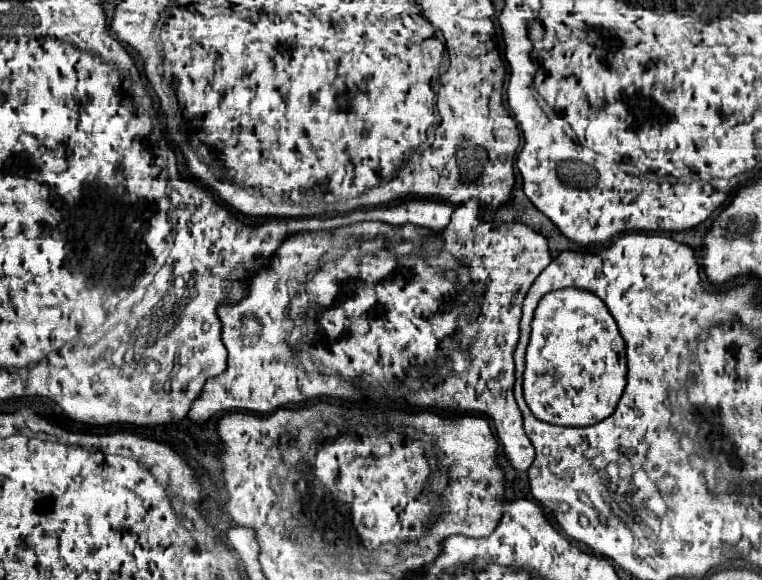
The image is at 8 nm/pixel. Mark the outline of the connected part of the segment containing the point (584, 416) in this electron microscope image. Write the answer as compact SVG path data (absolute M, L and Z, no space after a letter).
M585 289L547 293L533 315L523 393L533 415L551 425L587 427L609 417L625 387L625 341L607 305Z

